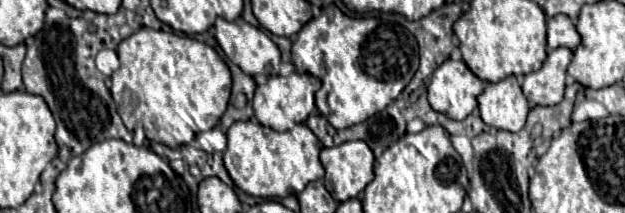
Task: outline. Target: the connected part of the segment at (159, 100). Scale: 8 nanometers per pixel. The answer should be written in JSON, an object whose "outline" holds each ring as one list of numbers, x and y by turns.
{"outline":[[141,27,137,33,123,39,117,47,117,55,121,61,123,73,115,73,111,77,111,93,117,103,119,115,127,129,143,127,149,141,163,143,171,149,179,145,189,145,195,137,195,131,209,131,213,129,221,115,229,105,231,95,231,71,225,61,217,55,217,51,195,38,185,35,176,35,175,32,147,29]]}

